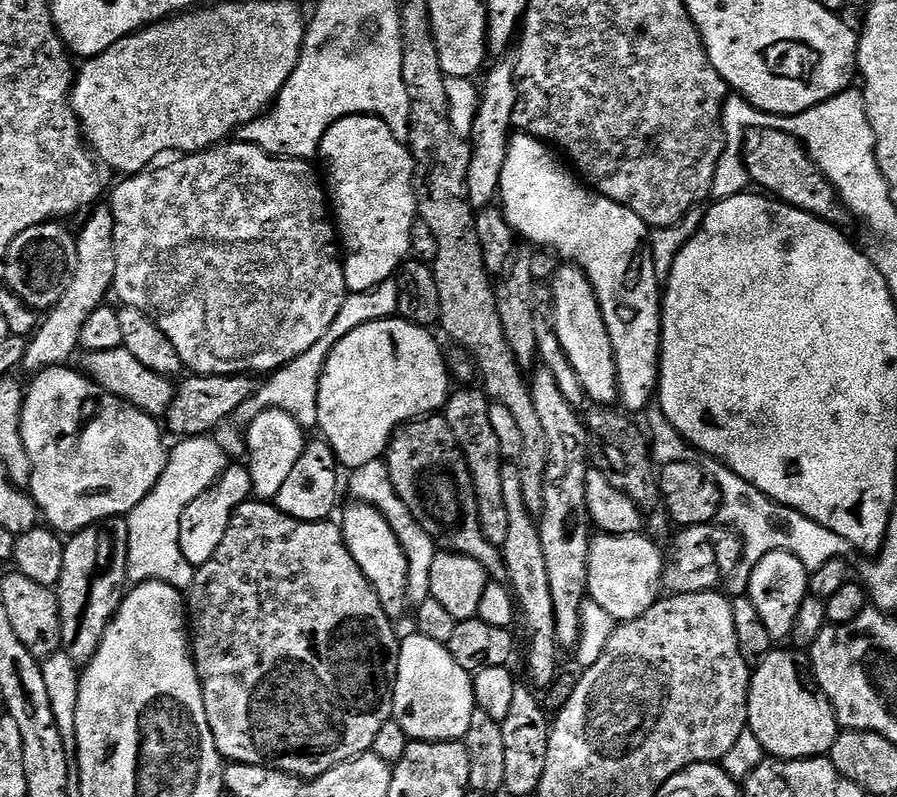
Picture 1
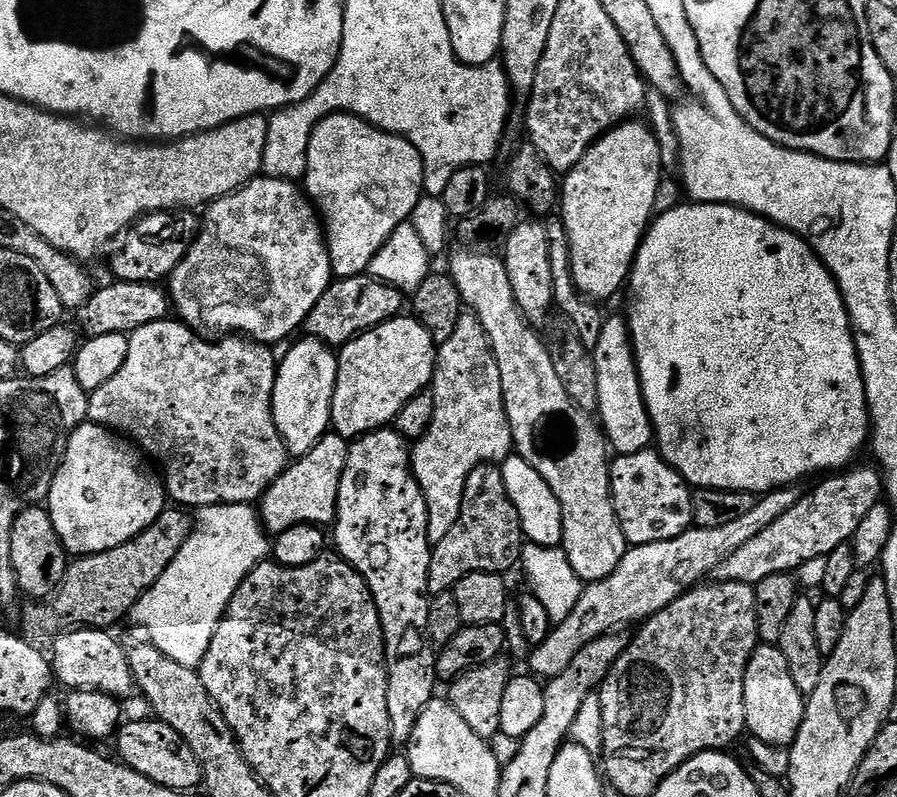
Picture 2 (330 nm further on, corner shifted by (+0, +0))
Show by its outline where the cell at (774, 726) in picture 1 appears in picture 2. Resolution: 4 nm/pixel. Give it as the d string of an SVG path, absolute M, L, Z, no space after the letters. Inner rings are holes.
M761 643L754 650L746 666L744 697L746 698L744 726L751 739L770 742L770 746L779 748L788 748L796 741L796 735L804 721L806 696L798 690L798 686L794 686L794 678L790 678L790 666L786 666L786 654L782 654L777 645Z

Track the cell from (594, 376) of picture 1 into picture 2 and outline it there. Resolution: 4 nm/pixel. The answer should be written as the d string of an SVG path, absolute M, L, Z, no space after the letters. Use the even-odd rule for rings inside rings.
M625 122L611 128L589 148L588 153L562 180L562 219L570 242L572 277L580 293L597 302L605 302L619 292L621 295L632 275L636 251L644 241L644 233L657 211L656 199L660 196L660 144L646 125L636 123Z

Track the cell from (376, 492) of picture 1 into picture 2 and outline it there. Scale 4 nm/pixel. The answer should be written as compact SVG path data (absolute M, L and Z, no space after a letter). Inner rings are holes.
M476 315L461 316L454 334L450 334L450 338L446 338L446 342L439 345L430 388L434 392L434 422L430 422L430 430L426 430L422 439L411 445L410 455L412 473L426 498L428 543L434 546L442 542L442 538L450 534L454 522L458 522L458 514L462 510L462 494L466 490L466 478L470 478L470 474L478 466L503 462L514 452L510 422L506 418L502 374L498 374L498 362L492 353L492 344L486 338L486 330L482 330L482 322Z

